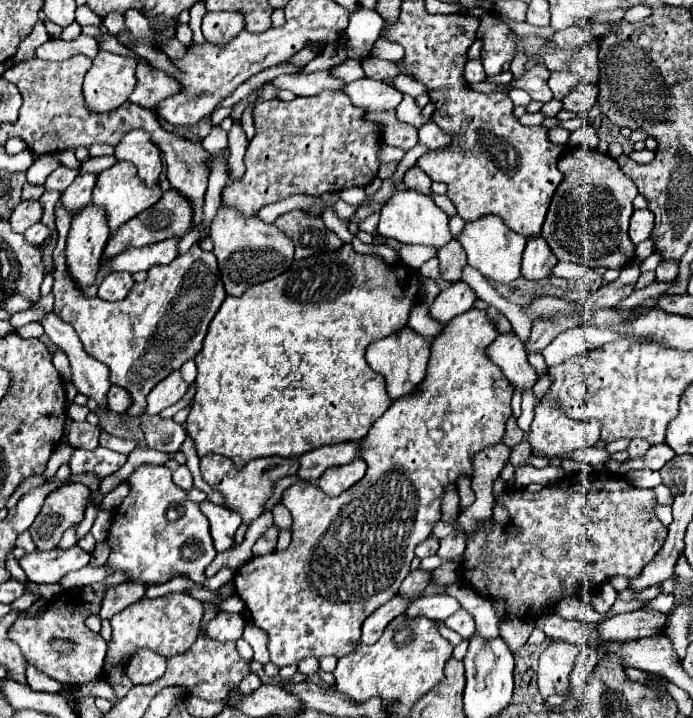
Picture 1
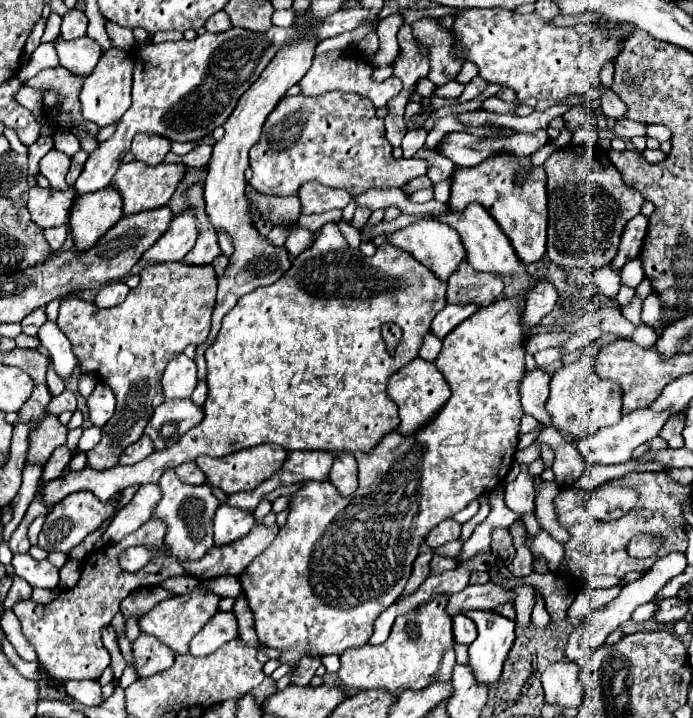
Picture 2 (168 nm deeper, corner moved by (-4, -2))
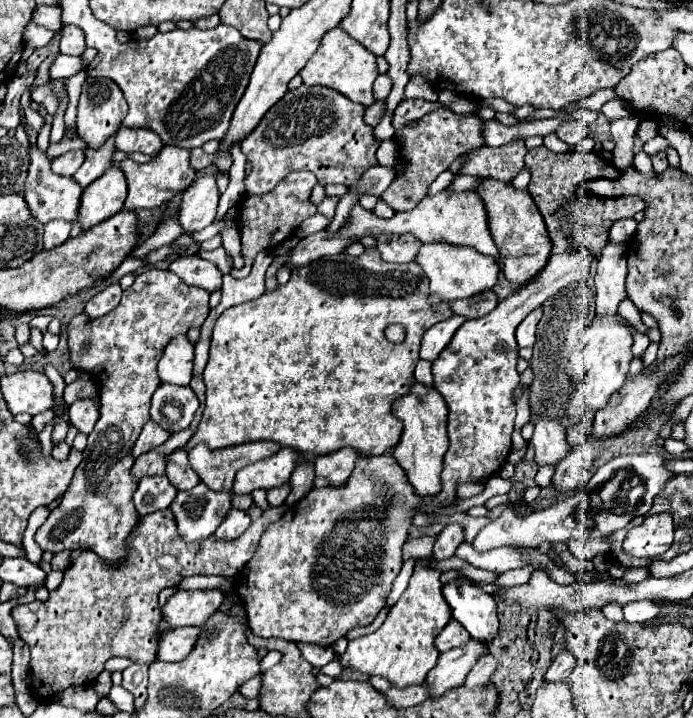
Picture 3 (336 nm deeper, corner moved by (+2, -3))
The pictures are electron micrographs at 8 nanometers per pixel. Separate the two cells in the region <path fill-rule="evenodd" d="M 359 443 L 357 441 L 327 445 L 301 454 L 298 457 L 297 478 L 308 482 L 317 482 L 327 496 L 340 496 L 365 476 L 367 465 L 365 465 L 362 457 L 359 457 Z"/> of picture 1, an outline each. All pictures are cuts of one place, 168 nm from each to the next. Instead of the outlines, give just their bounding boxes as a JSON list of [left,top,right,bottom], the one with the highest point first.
[[297,441,359,482],[317,457,366,496]]

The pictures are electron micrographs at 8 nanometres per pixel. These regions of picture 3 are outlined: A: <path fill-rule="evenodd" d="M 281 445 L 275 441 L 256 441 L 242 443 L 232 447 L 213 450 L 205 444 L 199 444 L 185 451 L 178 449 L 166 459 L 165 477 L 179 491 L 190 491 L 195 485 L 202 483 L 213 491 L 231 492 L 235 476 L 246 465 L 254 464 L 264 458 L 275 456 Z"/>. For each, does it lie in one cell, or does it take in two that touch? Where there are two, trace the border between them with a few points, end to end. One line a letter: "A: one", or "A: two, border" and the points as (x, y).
A: two, border (187, 451), (188, 462), (201, 482)

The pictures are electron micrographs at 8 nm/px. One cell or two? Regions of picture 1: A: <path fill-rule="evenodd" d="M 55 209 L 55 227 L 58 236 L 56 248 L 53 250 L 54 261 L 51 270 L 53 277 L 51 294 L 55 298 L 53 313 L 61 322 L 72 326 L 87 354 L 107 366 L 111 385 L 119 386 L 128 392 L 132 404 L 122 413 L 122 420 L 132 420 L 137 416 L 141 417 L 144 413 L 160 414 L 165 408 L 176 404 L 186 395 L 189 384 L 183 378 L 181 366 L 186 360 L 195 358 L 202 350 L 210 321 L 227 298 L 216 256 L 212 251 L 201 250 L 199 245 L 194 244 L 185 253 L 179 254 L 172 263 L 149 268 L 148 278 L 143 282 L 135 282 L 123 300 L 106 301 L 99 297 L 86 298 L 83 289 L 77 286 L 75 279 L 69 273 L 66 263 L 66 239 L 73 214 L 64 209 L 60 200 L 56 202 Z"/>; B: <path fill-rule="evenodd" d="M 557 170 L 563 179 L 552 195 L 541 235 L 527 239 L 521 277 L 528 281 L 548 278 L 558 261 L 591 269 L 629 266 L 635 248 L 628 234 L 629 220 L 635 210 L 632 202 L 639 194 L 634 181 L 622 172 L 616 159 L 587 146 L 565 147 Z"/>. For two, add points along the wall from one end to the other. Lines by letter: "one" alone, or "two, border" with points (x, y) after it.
A: two, border (180, 369), (173, 368), (149, 392), (146, 397), (145, 412)
B: two, border (541, 234), (548, 249), (558, 260)

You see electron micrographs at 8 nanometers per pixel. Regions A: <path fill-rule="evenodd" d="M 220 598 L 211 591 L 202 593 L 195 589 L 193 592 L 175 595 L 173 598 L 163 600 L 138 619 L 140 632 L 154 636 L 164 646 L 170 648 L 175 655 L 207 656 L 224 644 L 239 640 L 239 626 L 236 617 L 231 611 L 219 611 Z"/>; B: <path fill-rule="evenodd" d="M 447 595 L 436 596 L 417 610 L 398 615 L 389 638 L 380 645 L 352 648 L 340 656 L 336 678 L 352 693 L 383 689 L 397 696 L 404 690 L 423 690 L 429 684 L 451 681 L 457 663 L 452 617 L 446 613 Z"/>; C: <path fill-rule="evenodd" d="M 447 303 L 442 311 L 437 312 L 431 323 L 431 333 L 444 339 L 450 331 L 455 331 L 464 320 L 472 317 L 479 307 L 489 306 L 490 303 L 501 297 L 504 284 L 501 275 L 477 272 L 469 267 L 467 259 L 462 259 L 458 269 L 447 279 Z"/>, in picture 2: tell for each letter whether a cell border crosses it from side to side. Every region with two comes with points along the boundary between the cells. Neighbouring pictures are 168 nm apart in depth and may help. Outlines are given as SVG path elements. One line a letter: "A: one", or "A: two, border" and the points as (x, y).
A: two, border (219, 611), (191, 638), (188, 644), (188, 651), (190, 653)
B: one
C: two, border (447, 303), (473, 302), (478, 307)

